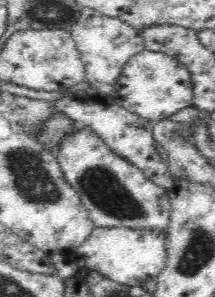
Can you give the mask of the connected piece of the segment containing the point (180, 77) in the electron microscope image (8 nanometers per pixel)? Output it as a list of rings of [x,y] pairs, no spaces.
[[[144,49],[130,57],[115,82],[112,100],[123,109],[153,122],[167,119],[182,108],[192,107],[193,82],[190,71],[176,58]]]

